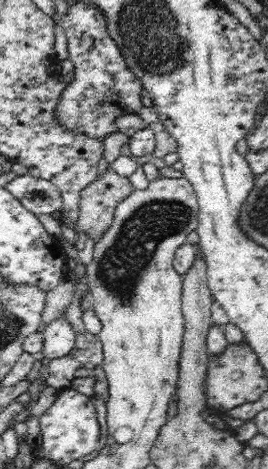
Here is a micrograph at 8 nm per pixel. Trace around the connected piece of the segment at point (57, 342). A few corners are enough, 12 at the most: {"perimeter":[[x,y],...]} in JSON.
{"perimeter":[[65,312],[42,331],[44,361],[67,356],[76,334]]}

